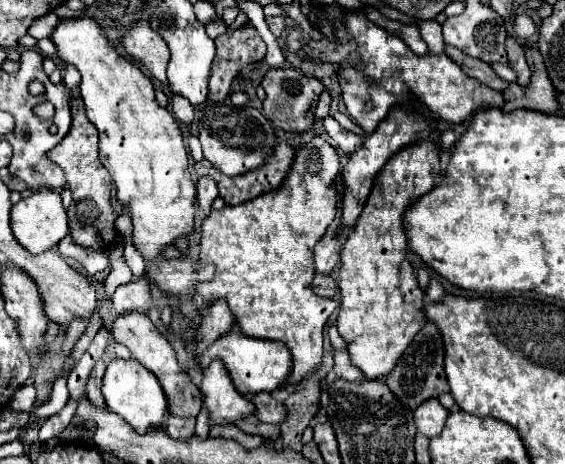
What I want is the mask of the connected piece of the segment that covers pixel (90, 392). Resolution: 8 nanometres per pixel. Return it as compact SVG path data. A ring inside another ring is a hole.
M99 360L99 364L95 366L95 372L91 372L91 380L87 384L87 398L93 406L97 408L107 408L105 398L101 394L101 386L103 386L103 374L105 374L105 362Z

